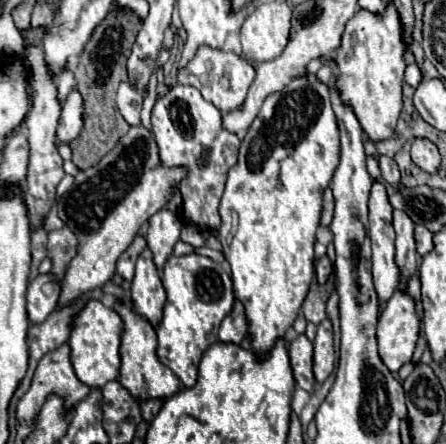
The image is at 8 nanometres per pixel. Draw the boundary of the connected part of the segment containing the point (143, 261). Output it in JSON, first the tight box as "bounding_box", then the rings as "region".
{"bounding_box":[131,248,165,328],"region":[[[145,248],[137,260],[135,278],[131,282],[131,300],[135,312],[145,318],[153,328],[157,328],[163,316],[165,290],[161,286],[161,276],[151,260],[149,248]]]}

